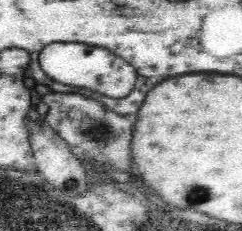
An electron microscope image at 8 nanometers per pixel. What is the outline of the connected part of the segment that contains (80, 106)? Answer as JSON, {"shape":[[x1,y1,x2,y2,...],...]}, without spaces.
{"shape":[[50,92,42,96,42,102,50,108,44,119,68,144,72,153,80,159,89,159,92,164,110,163,122,172,134,171,130,165,130,143,133,123,115,112,108,112,102,103,86,99,80,94]]}

